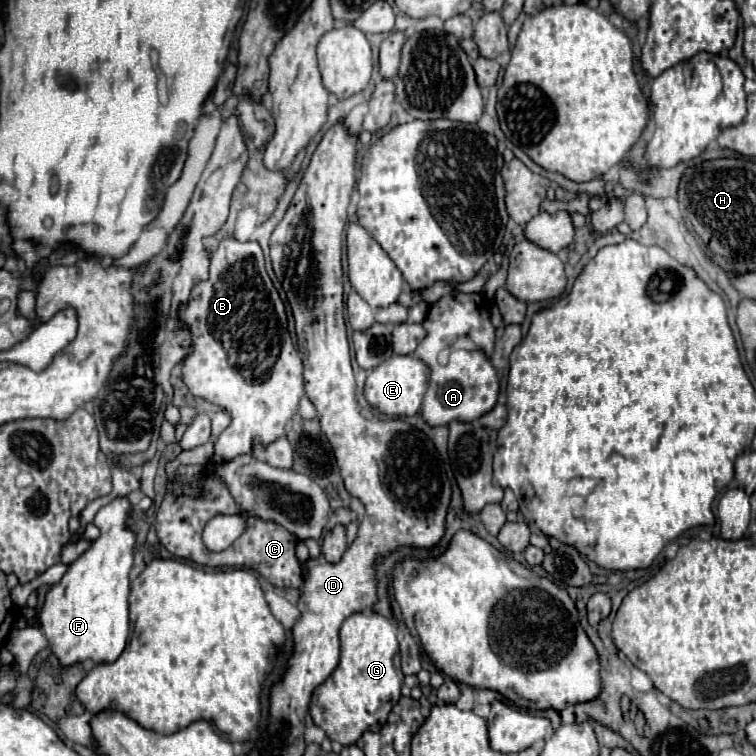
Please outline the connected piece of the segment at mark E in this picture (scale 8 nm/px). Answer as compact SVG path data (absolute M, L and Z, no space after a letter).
M393 355L389 357L389 361L383 361L367 375L365 399L369 401L371 407L389 417L415 415L419 413L423 395L427 391L427 377L429 377L429 367L421 359L415 359L411 355Z

